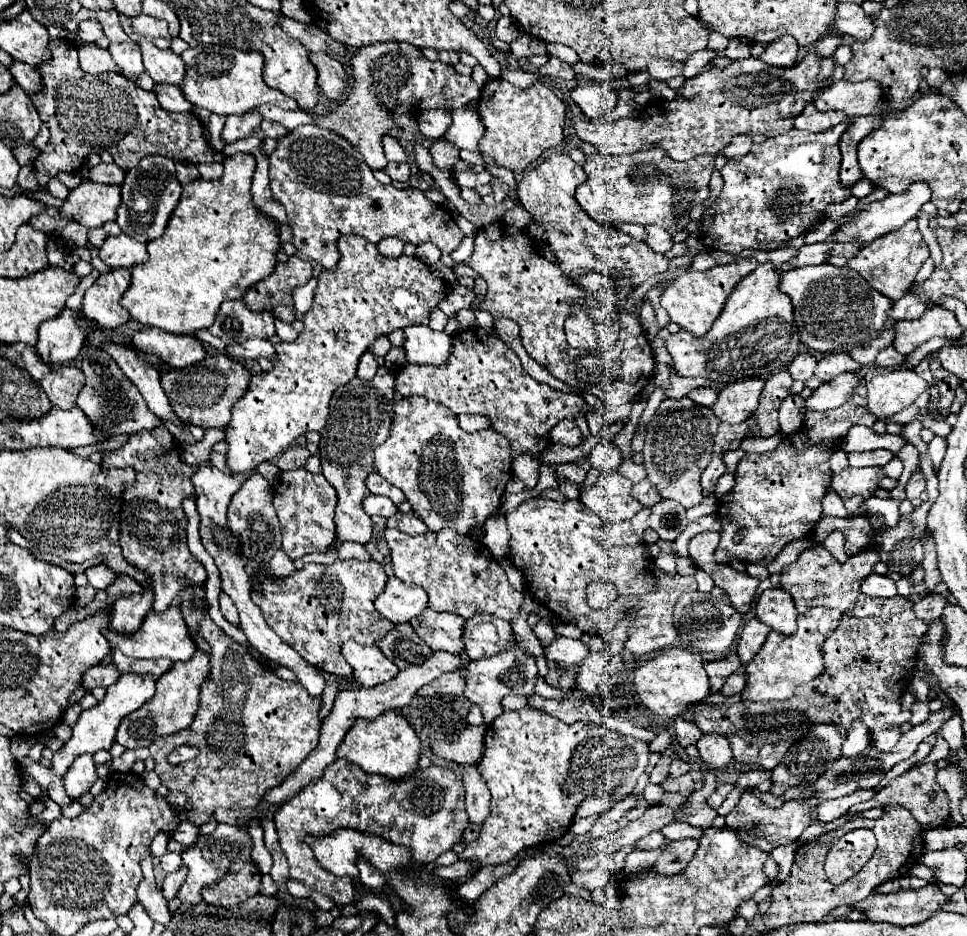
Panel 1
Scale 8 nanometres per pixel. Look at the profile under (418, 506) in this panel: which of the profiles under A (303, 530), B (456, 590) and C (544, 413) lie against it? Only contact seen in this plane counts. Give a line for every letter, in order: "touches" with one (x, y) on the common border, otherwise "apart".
A: apart
B: touches (449, 528)
C: touches (431, 400)

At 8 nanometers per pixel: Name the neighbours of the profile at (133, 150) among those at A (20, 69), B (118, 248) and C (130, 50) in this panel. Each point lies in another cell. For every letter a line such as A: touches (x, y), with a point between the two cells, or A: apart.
A: touches (41, 82)
B: apart
C: touches (126, 78)

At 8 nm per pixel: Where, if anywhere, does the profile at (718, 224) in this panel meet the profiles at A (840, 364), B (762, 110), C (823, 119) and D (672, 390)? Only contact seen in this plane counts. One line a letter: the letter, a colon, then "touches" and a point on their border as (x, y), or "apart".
A: apart
B: touches (780, 134)
C: touches (822, 130)
D: apart

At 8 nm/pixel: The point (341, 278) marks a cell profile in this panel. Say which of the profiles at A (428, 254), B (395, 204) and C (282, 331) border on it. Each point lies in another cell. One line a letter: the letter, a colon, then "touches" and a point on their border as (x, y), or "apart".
A: touches (422, 260)
B: touches (337, 247)
C: touches (292, 340)

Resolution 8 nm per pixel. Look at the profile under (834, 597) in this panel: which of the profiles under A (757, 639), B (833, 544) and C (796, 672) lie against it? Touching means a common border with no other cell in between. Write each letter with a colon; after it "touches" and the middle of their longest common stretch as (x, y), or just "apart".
A: apart
B: touches (833, 556)
C: touches (823, 607)

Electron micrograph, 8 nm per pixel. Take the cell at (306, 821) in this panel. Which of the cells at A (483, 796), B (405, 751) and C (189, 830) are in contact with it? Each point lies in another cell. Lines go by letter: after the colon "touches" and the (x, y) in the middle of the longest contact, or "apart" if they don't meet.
A: touches (464, 799)
B: touches (375, 773)
C: apart

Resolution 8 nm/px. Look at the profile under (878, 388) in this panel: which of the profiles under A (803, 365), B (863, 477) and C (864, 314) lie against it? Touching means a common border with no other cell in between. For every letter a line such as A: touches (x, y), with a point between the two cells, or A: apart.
A: apart
B: apart
C: apart

